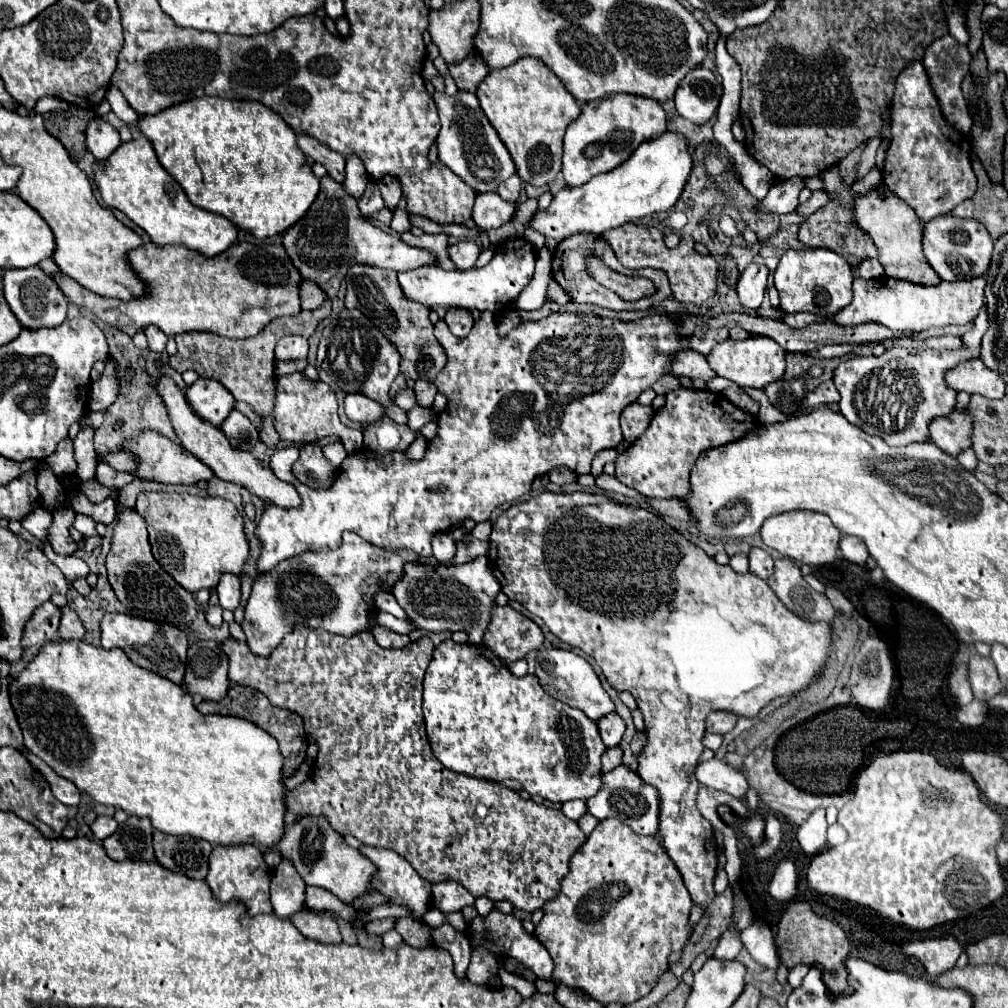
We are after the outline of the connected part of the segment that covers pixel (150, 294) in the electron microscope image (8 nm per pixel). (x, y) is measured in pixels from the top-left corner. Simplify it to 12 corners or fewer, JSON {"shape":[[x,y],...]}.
{"shape":[[142,244],[146,286],[102,298],[64,274],[70,302],[128,332],[250,338],[300,312],[282,244],[212,258]]}

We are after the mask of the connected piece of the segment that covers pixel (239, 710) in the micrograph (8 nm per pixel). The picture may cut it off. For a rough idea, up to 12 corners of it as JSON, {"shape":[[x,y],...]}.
{"shape":[[230,686],[202,714],[244,718],[278,740],[284,776],[304,762],[302,720],[248,686]]}

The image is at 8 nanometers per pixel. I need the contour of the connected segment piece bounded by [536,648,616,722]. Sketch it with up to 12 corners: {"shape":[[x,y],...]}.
{"shape":[[540,650],[536,676],[590,720],[616,712],[592,666],[568,650]]}

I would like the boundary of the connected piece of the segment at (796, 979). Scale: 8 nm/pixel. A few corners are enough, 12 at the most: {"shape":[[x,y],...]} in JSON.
{"shape":[[806,964],[794,966],[788,974],[788,984],[798,988],[808,972]]}

